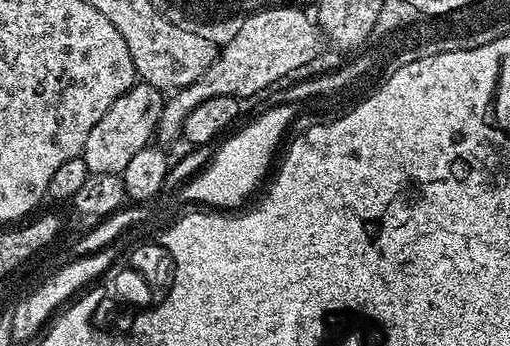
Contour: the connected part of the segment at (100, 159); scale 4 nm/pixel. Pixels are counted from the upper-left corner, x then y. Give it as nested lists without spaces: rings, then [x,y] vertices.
[[[135,83],[126,93],[119,95],[119,99],[107,107],[107,115],[103,115],[103,119],[91,127],[91,135],[87,135],[81,157],[90,173],[124,174],[127,163],[131,163],[131,159],[135,159],[135,155],[139,155],[139,151],[143,151],[154,140],[164,106],[162,90],[153,85]]]

